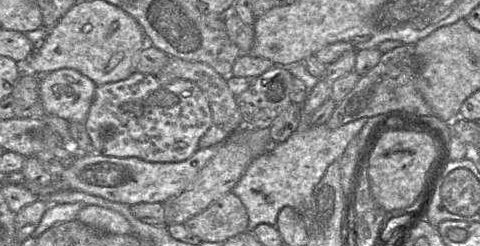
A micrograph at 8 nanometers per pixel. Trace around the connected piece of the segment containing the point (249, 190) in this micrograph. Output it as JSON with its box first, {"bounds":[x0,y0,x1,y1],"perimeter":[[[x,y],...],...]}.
{"bounds":[231,107,368,230],"perimeter":[[[301,107],[301,120],[297,129],[284,142],[273,144],[266,153],[254,158],[233,187],[231,192],[241,200],[247,210],[248,230],[253,230],[259,224],[277,226],[278,214],[287,206],[301,214],[307,212],[311,208],[314,188],[322,179],[328,166],[341,158],[349,142],[359,134],[368,121],[368,118],[360,118],[337,129],[330,129],[326,124],[311,126],[308,123],[308,116],[310,115],[304,113]]]}

